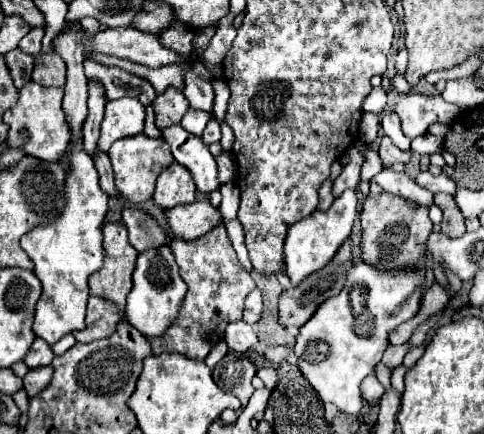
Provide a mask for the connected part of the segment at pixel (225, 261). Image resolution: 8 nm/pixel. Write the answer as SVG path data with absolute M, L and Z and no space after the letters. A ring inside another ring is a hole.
M224 224L216 226L198 240L172 238L170 250L180 266L180 274L188 284L188 294L180 308L176 322L168 328L162 338L150 338L154 354L178 352L188 358L204 360L210 348L224 338L224 330L230 322L242 318L244 298L250 290L256 288L256 282L248 270L238 262L236 252L228 240Z

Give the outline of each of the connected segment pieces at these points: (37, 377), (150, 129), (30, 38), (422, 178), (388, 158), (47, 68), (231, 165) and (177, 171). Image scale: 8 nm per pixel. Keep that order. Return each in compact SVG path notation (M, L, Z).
M44 366L44 368L34 368L24 376L24 390L26 390L28 398L40 394L50 384L52 372L54 372L52 366Z
M151 105L146 107L144 132L146 132L148 136L160 136L160 130L155 126L155 112Z
M32 28L22 40L20 40L20 50L26 54L36 56L40 52L42 46L42 30L40 28Z
M420 172L418 174L418 178L416 178L416 184L420 184L420 186L424 186L424 188L428 188L430 192L446 192L446 194L450 194L450 196L454 196L456 194L456 190L458 190L458 186L456 186L456 182L450 178L450 176L446 176L446 174L440 174L440 176L432 176L430 172Z
M388 136L382 138L380 148L378 148L378 154L380 154L384 166L392 166L392 164L396 164L396 162L404 162L404 164L406 164L406 162L410 160L410 150L408 150L408 152L402 152Z
M50 50L48 54L38 54L32 80L42 84L42 86L64 88L66 86L66 64L64 64L64 60L58 54L54 54L54 50Z
M222 152L216 158L216 162L218 162L218 182L226 184L226 182L234 180L234 176L236 176L236 162L230 156L230 152Z
M174 162L158 176L154 192L154 202L158 206L170 210L172 206L190 204L194 200L196 200L196 184L192 174L188 174L184 166Z

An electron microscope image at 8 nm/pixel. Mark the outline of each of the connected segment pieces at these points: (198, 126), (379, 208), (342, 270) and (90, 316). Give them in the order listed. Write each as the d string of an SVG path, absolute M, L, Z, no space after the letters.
M188 110L186 114L184 114L184 118L182 118L182 126L188 130L188 132L192 132L192 134L196 134L196 136L202 136L202 132L204 132L204 128L206 128L206 124L208 124L208 120L212 118L212 114L208 114L206 110Z
M368 194L360 212L362 240L360 258L380 270L400 270L400 266L422 266L424 264L424 242L432 230L428 208L418 202L408 202L394 194Z
M344 242L340 246L340 250L336 252L336 256L328 262L328 266L324 266L320 272L310 274L308 278L304 278L304 282L300 282L300 286L290 286L290 288L284 290L284 294L280 296L280 302L278 302L278 322L286 328L288 326L298 326L300 328L302 324L306 324L310 320L310 316L316 312L316 308L320 306L320 302L328 300L330 296L340 294L350 268L352 268L350 242Z
M90 296L88 298L88 312L86 312L86 328L78 330L74 338L78 342L94 342L108 338L116 332L116 326L124 320L124 312L116 310L112 302L104 298Z

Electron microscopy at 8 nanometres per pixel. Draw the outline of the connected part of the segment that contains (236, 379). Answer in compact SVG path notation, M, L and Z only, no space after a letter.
M230 352L216 364L216 370L212 370L214 382L220 384L222 390L230 390L242 402L242 408L254 394L252 386L254 376L256 376L254 362L250 362L246 356L232 358Z

